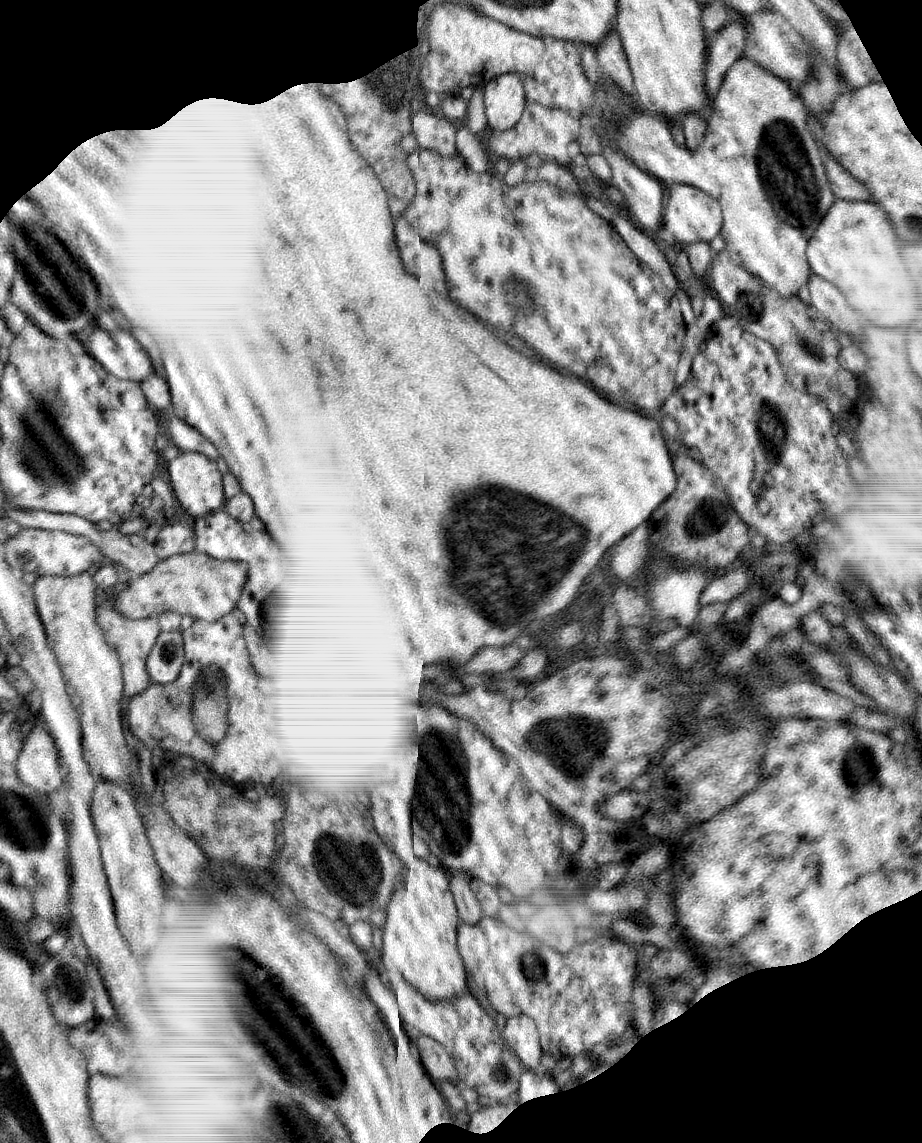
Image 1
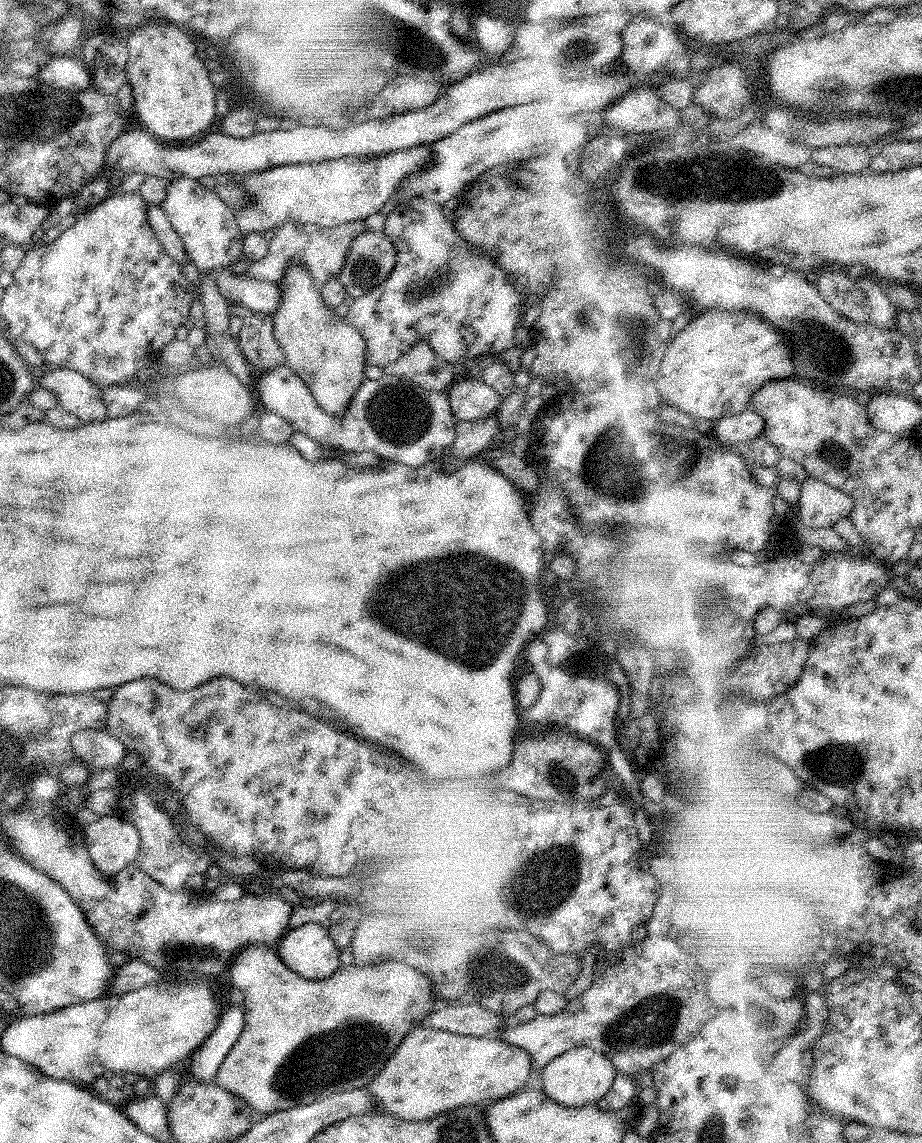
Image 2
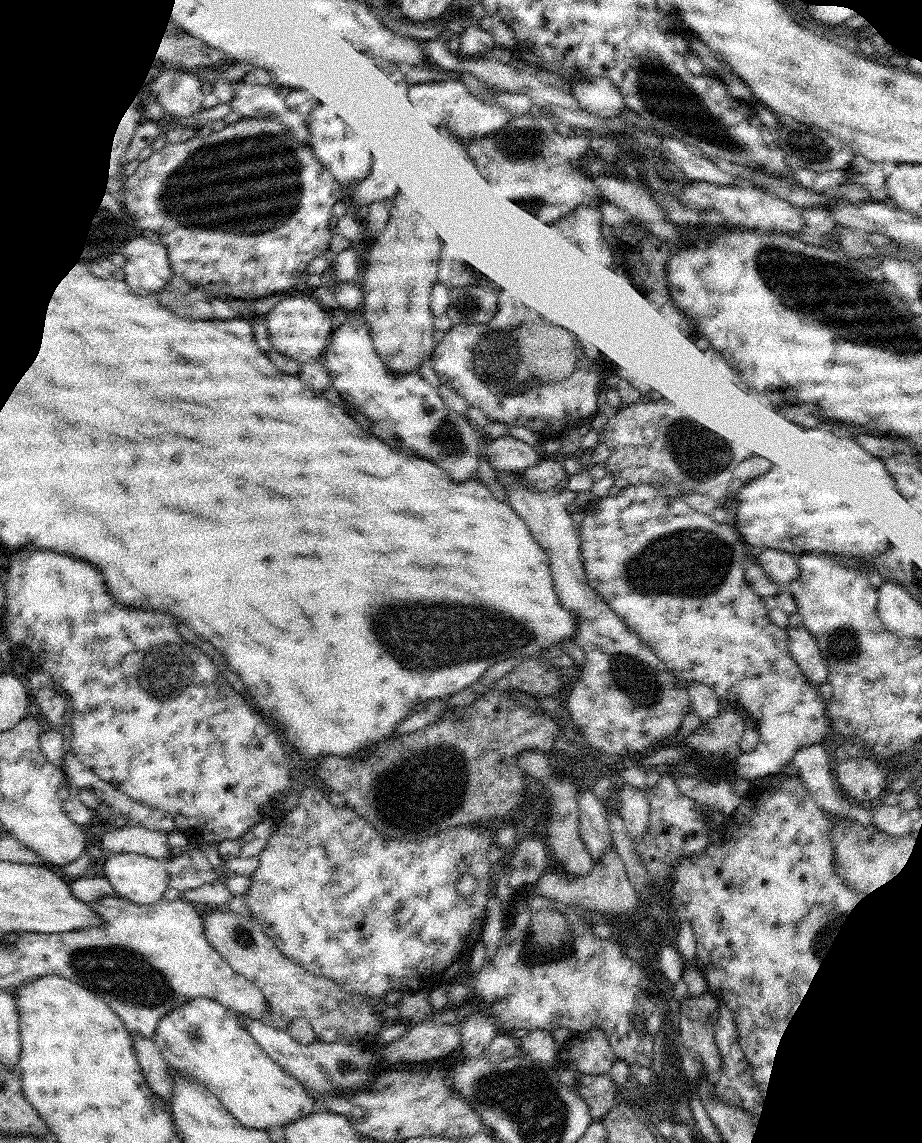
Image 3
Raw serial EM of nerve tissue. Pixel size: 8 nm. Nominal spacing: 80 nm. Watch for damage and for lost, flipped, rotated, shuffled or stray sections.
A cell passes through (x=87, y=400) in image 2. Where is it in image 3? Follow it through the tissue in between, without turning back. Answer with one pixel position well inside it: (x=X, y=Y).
(x=147, y=272)

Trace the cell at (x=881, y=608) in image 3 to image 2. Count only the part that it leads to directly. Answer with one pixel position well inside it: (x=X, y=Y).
(x=885, y=412)

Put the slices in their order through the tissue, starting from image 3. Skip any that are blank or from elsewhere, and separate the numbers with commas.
3, 1, 2

